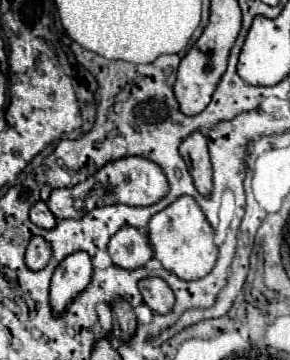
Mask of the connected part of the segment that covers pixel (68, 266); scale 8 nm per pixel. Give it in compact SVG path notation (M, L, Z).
M77 251L63 259L51 279L49 305L53 309L53 315L63 315L75 295L85 291L85 287L91 283L91 273L91 257L85 251Z

